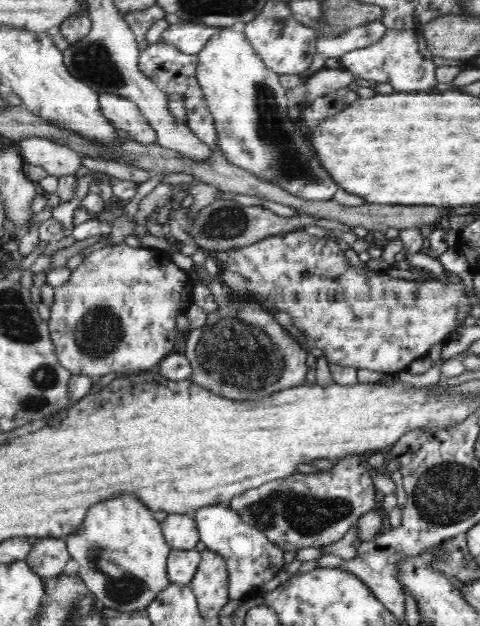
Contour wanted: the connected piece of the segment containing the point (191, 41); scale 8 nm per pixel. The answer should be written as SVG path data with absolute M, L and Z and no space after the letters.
M178 23L160 35L160 43L174 45L176 49L197 56L211 38L215 37L216 27L202 24Z

